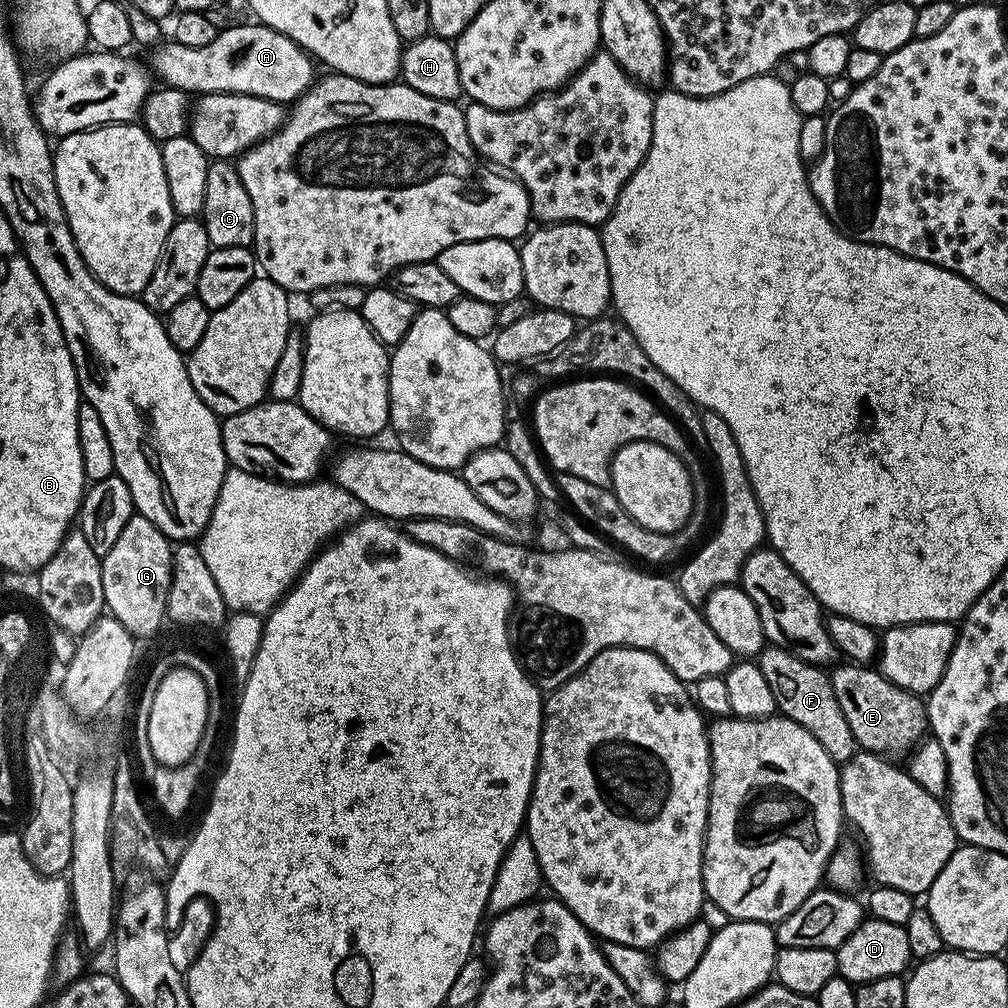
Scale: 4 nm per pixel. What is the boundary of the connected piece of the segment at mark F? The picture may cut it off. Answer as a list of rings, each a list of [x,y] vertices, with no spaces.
[[[775,646],[764,647],[758,663],[762,674],[766,674],[766,682],[770,682],[779,715],[798,722],[802,730],[810,730],[818,746],[822,746],[822,750],[830,754],[837,766],[854,758],[858,751],[854,733],[850,731],[850,722],[846,722],[846,714],[842,714],[842,706],[838,706],[838,698],[834,698],[834,686],[829,673],[823,667],[806,662],[784,648]]]

